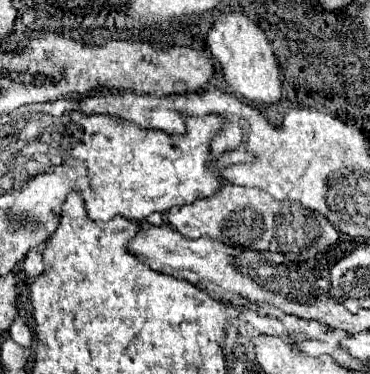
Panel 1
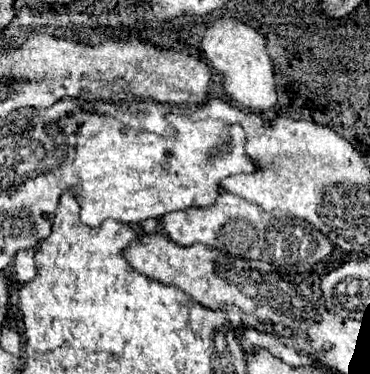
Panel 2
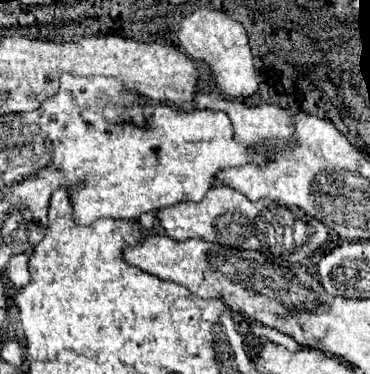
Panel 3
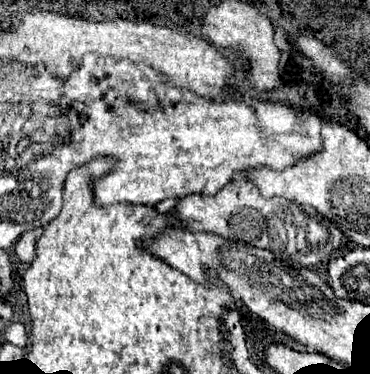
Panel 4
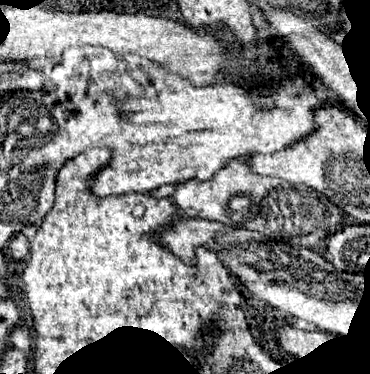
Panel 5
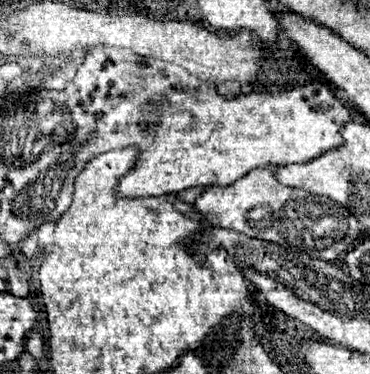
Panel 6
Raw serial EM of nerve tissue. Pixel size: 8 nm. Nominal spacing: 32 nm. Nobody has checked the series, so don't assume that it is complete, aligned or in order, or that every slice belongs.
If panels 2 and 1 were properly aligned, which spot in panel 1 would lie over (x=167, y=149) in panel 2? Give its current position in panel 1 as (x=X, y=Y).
(x=173, y=141)

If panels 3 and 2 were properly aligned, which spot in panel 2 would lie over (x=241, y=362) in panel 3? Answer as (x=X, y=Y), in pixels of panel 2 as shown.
(x=239, y=371)

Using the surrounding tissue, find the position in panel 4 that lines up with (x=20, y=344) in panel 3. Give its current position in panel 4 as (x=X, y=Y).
(x=24, y=323)

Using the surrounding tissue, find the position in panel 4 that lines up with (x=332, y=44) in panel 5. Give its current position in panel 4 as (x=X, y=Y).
(x=350, y=69)

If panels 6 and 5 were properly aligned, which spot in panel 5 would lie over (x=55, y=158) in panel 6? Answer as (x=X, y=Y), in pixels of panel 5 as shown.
(x=36, y=157)

